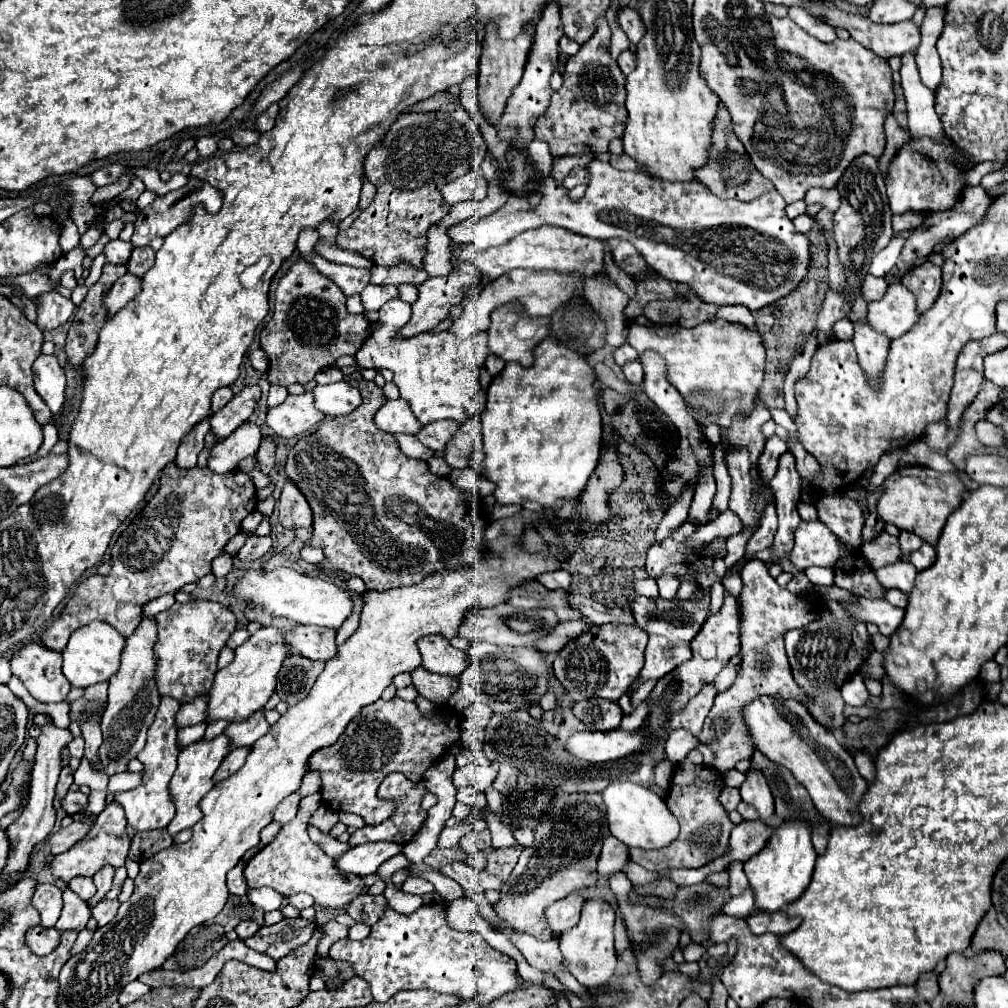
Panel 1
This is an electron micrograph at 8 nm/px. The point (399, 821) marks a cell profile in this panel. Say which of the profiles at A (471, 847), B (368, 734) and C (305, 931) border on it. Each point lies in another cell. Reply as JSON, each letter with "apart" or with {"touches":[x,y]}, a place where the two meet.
{"A":"apart","B":{"touches":[390,798]},"C":"apart"}

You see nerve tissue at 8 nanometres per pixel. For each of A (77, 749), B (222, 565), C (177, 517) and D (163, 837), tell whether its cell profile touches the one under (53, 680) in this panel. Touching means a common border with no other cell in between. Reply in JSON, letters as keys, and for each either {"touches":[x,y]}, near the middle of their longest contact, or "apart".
{"A":"apart","B":"apart","C":{"touches":[50,649]},"D":"apart"}

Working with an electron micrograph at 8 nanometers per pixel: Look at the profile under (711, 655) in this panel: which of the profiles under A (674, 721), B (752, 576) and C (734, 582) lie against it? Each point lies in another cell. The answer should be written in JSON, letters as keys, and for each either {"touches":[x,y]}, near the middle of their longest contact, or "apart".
{"A":{"touches":[683,705]},"B":{"touches":[739,625]},"C":{"touches":[731,594]}}

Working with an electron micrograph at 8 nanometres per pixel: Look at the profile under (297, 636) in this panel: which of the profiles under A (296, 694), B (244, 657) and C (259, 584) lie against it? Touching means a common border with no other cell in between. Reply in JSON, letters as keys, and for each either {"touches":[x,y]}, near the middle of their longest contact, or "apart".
{"A":{"touches":[310,658]},"B":{"touches":[288,644]},"C":{"touches":[317,626]}}

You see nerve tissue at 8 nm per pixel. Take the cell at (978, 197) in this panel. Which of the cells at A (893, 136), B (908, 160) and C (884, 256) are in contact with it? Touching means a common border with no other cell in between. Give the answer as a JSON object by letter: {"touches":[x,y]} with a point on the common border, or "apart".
{"A":"apart","B":{"touches":[951,207]},"C":{"touches":[902,249]}}

